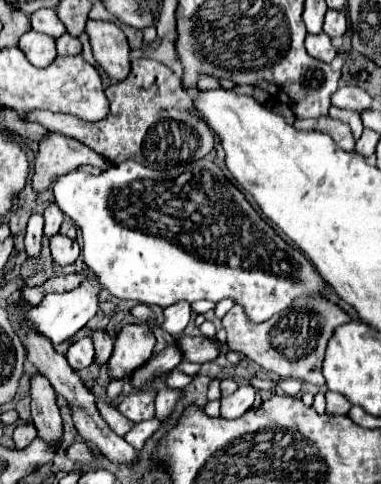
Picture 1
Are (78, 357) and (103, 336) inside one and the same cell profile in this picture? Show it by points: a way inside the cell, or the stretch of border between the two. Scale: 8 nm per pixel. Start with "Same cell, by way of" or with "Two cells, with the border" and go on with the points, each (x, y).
Two cells, with the border (90, 335), (95, 347), (95, 362)

